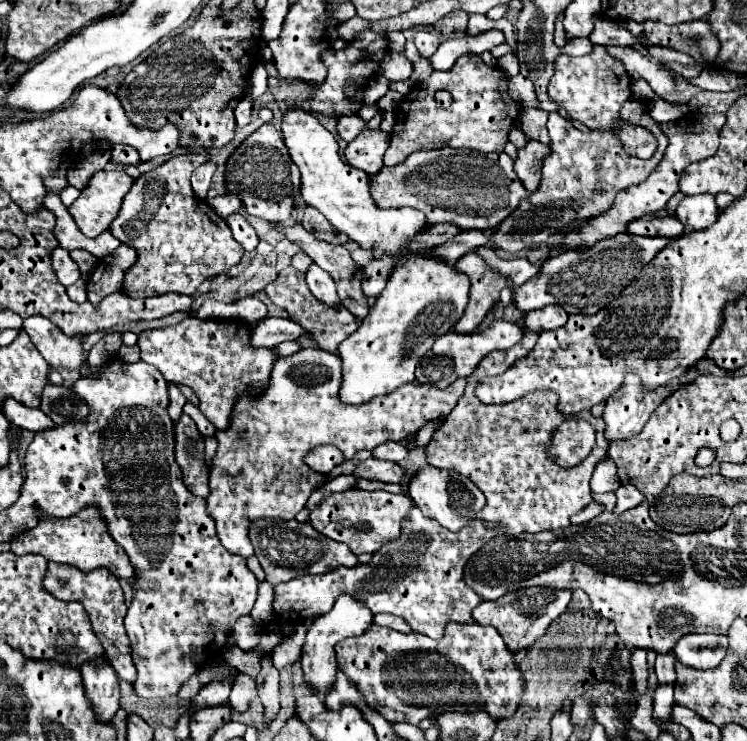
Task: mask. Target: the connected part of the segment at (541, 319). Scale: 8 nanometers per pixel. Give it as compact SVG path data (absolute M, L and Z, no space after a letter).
M549 305L543 309L535 309L525 313L525 323L533 331L547 331L547 329L557 329L567 321L567 311L561 305Z

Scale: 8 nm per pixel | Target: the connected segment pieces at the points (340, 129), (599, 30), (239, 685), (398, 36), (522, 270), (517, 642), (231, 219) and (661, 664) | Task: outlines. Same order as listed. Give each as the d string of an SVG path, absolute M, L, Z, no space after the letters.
M345 115L345 119L337 119L337 133L343 141L353 141L365 129L365 121L357 115Z
M597 19L595 31L591 33L591 41L595 45L607 45L607 47L637 47L643 49L643 41L635 39L625 31L621 21L615 19Z
M239 673L237 679L235 679L235 685L231 689L231 703L237 711L245 711L247 709L247 703L257 697L257 685L255 685L255 679Z
M391 31L387 33L387 39L389 39L389 49L395 51L395 53L403 53L403 47L405 47L405 37L401 31Z
M481 247L481 249L477 249L477 253L483 255L483 259L485 259L493 269L497 269L497 271L509 275L514 285L517 286L521 286L531 279L531 273L539 273L539 271L541 271L541 263L533 265L533 263L523 261L523 259L503 261L503 259L499 259L499 257L495 255L495 251L489 249L489 247Z
M529 587L517 593L509 591L497 601L483 601L477 609L473 609L473 619L479 625L495 627L505 639L507 647L513 653L517 653L533 645L545 633L549 623L553 623L565 611L569 601L571 601L571 591L553 591L551 587Z
M235 213L235 215L229 215L225 221L229 223L235 241L237 241L245 251L253 251L253 249L257 247L257 243L259 243L257 233L255 233L255 229L245 221L243 215Z
M673 653L657 655L655 673L657 673L657 683L659 685L665 685L665 683L673 685L675 683L675 655Z

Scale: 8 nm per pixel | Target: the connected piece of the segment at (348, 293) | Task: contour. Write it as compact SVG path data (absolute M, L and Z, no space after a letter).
M273 223L273 227L279 229L279 231L283 231L283 235L285 235L291 243L299 245L301 251L305 251L321 269L325 269L325 271L333 277L333 281L335 281L335 285L337 285L337 293L339 293L341 301L345 303L345 307L347 307L357 319L365 319L365 315L369 313L369 305L367 305L367 297L365 297L363 291L361 291L361 275L363 275L363 269L353 263L349 251L347 251L345 247L341 247L341 245L331 245L331 243L319 241L319 239L313 237L309 231L305 231L303 225L281 227L281 223Z

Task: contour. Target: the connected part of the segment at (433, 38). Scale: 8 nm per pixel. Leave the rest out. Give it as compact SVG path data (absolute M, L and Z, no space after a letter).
M419 31L415 37L415 47L419 49L419 55L423 59L429 59L437 51L437 45L439 45L439 39L435 31Z

